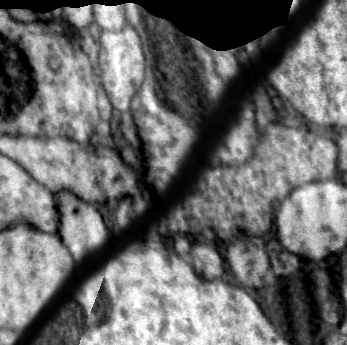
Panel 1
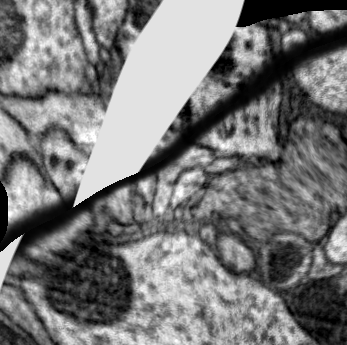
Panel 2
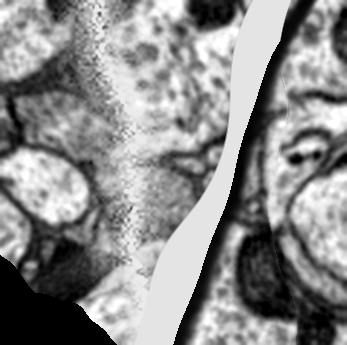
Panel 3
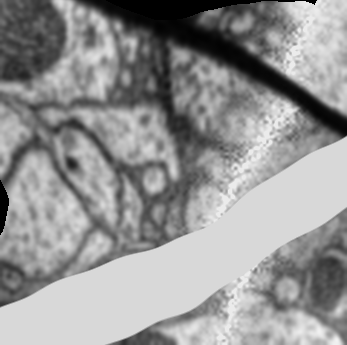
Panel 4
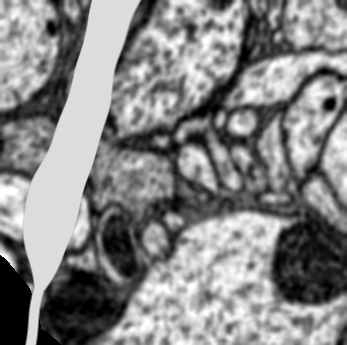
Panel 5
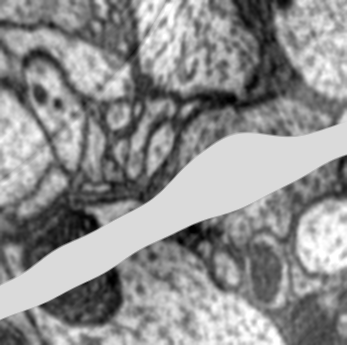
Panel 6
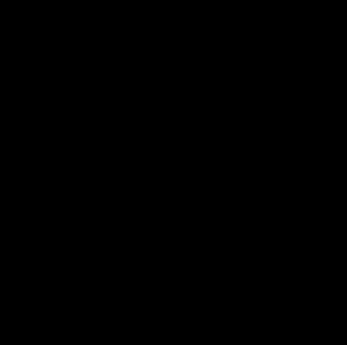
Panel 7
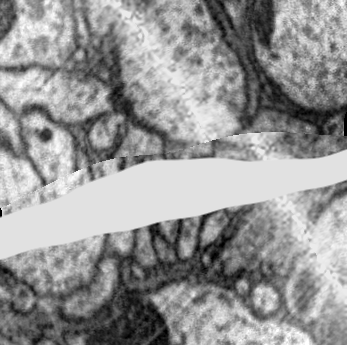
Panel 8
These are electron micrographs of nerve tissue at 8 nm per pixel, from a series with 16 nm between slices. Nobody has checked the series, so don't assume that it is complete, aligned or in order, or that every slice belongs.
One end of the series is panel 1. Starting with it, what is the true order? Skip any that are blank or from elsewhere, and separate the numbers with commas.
1, 8, 3, 2, 6, 5, 4

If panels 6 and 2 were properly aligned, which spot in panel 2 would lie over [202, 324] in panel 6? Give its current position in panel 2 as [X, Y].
[219, 315]

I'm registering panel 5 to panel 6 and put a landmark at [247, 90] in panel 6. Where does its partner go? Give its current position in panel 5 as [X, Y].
[114, 132]

